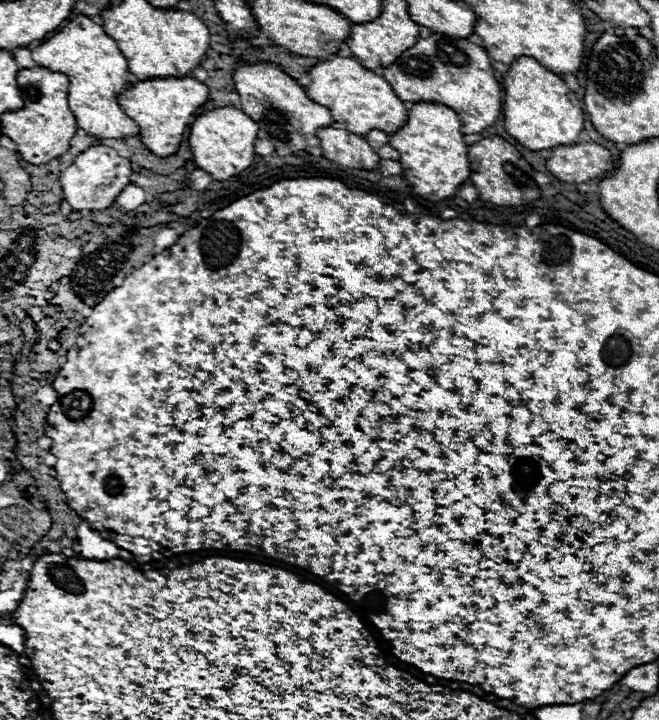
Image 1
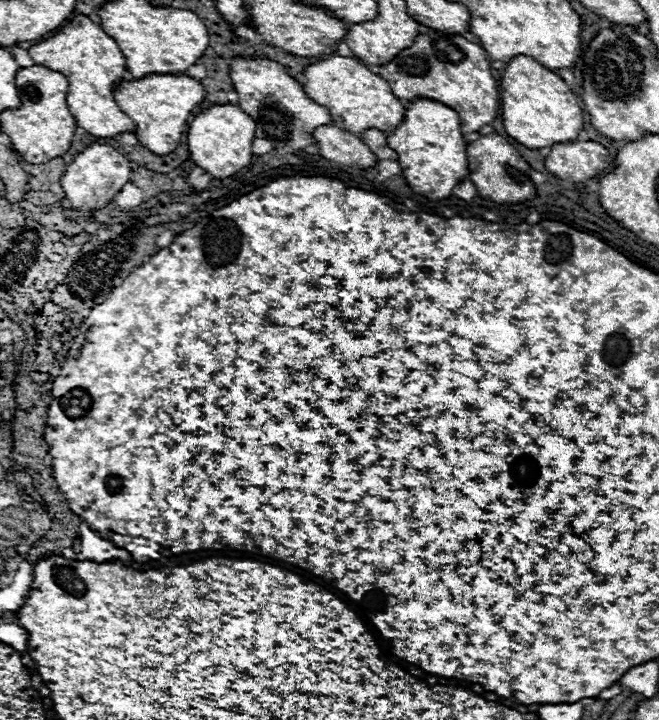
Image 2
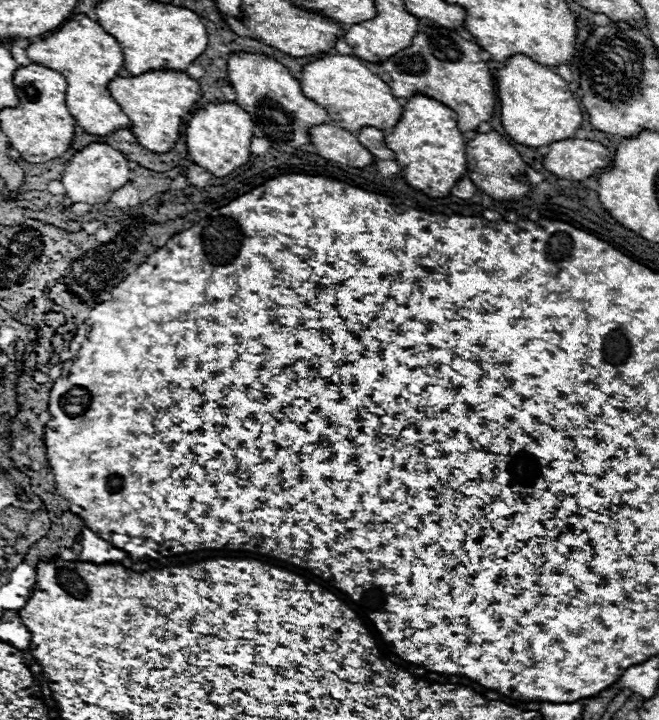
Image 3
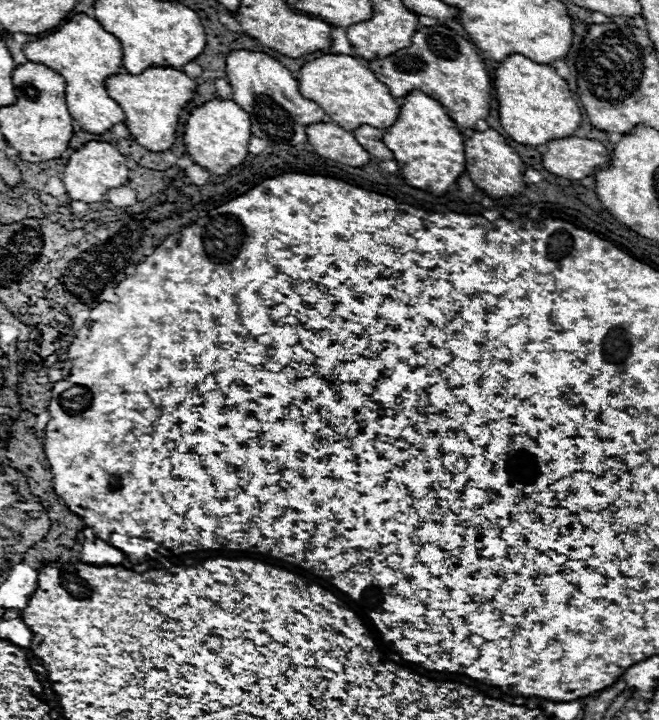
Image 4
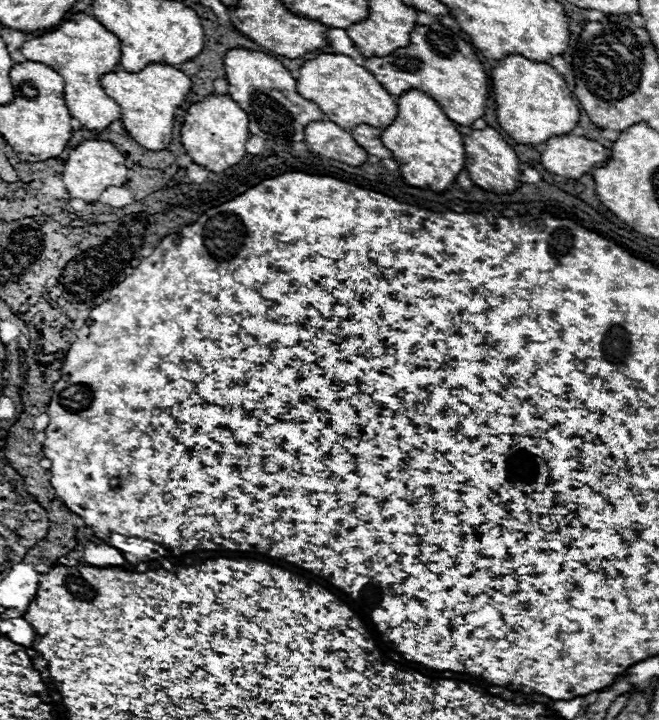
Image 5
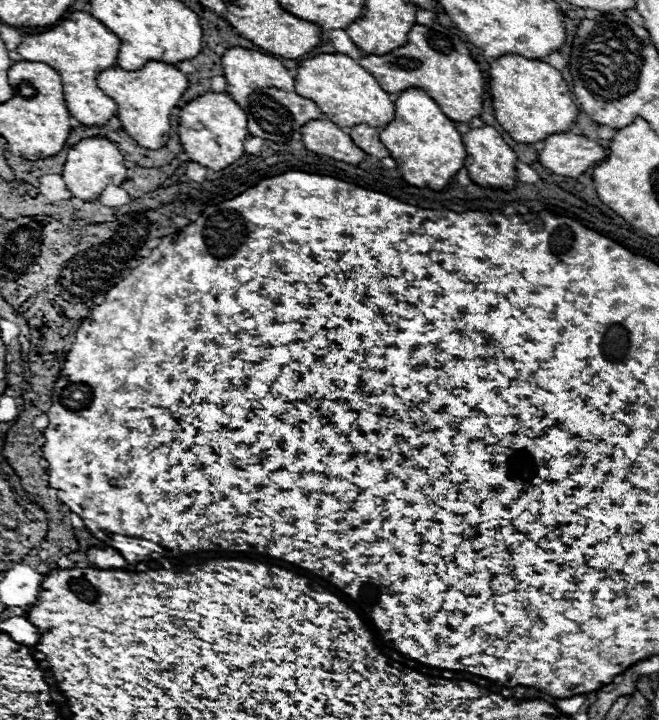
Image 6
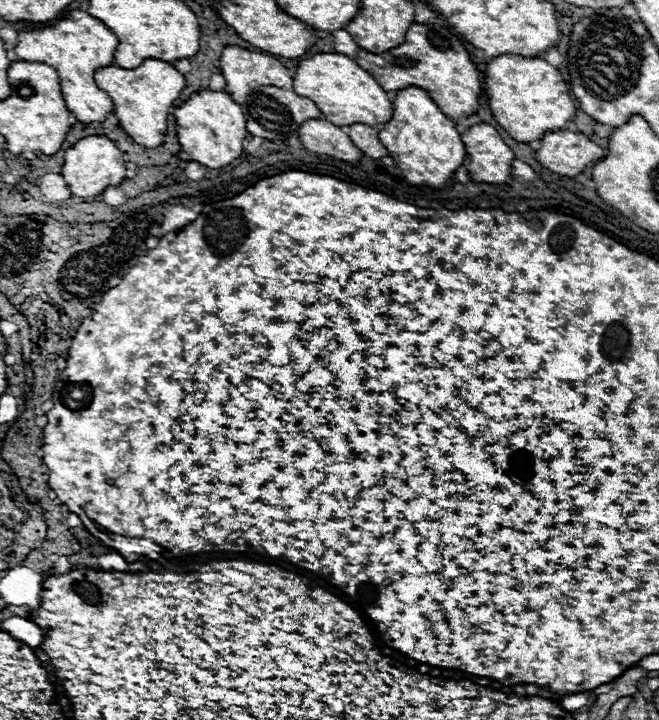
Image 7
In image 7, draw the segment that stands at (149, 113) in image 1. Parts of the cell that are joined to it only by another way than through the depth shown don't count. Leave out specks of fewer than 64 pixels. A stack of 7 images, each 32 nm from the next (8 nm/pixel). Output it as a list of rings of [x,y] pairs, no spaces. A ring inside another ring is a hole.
[[[146,60],[136,70],[124,70],[120,66],[100,68],[96,70],[94,80],[98,88],[102,88],[112,98],[114,114],[120,120],[120,126],[134,140],[138,140],[138,144],[148,148],[158,148],[158,144],[164,144],[166,130],[168,130],[168,112],[186,86],[184,74],[180,74],[168,62]]]

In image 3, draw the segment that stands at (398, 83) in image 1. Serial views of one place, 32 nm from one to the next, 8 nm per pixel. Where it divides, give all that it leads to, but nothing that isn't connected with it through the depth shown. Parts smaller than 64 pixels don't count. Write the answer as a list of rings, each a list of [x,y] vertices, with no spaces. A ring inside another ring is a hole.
[[[426,28],[426,30],[422,30],[422,32],[418,32],[414,36],[414,42],[412,42],[410,48],[400,50],[390,60],[386,60],[382,64],[376,64],[376,68],[372,68],[372,70],[386,84],[390,84],[392,94],[396,98],[412,98],[414,94],[424,94],[428,98],[434,98],[434,100],[442,102],[450,110],[454,110],[458,114],[458,128],[462,132],[478,130],[480,122],[488,122],[492,118],[492,114],[494,114],[496,84],[494,84],[490,68],[488,68],[488,64],[486,64],[486,60],[482,56],[482,48],[478,44],[474,44],[474,42],[464,40],[456,32],[448,32],[448,30],[440,30],[440,28]]]

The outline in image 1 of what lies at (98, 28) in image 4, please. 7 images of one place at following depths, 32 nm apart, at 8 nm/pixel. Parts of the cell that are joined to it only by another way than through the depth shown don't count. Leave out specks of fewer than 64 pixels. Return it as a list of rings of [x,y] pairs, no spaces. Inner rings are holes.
[[[76,16],[60,32],[34,48],[32,58],[38,62],[38,66],[52,72],[62,72],[70,78],[68,104],[72,108],[72,114],[76,116],[78,128],[90,132],[90,136],[96,136],[98,140],[122,140],[124,136],[138,136],[138,124],[128,118],[118,104],[118,96],[130,84],[128,64],[118,44],[102,30],[102,26],[86,16]]]

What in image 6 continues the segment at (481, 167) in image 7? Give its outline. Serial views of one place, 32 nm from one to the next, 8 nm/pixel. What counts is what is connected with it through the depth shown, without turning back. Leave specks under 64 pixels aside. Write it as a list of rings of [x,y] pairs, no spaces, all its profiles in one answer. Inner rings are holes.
[[[492,126],[472,128],[462,134],[462,140],[472,160],[464,166],[474,184],[496,190],[512,190],[516,186],[518,158]]]

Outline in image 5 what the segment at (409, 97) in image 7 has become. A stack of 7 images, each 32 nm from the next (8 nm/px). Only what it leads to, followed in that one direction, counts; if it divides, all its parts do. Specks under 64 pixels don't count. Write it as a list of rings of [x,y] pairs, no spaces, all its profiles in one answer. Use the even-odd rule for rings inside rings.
[[[410,90],[398,98],[398,116],[388,128],[384,128],[382,142],[398,162],[402,178],[414,188],[444,192],[464,170],[466,154],[462,134],[444,114],[440,104],[422,90]]]

